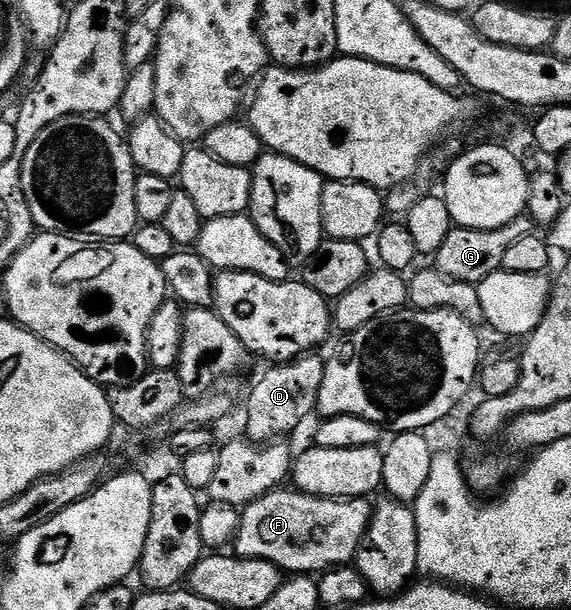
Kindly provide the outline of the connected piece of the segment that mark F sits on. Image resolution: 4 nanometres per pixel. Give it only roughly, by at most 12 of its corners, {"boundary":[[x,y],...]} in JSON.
{"boundary":[[270,490],[233,550],[291,576],[354,563],[367,498]]}

